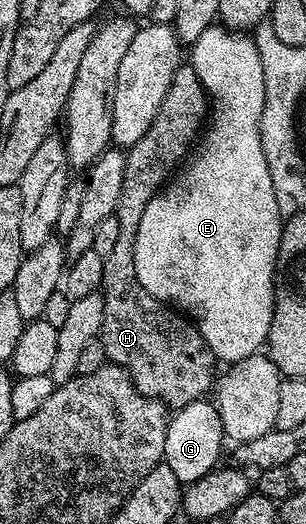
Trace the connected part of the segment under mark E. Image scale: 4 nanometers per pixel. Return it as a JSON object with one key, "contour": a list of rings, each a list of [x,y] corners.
{"contour":[[[215,25],[204,29],[204,33],[200,33],[200,37],[189,48],[188,63],[189,66],[196,69],[196,77],[200,77],[206,90],[208,122],[205,124],[196,146],[189,152],[188,158],[185,160],[186,168],[184,168],[184,163],[181,170],[148,201],[148,205],[144,209],[144,217],[140,217],[140,225],[134,242],[134,264],[140,285],[144,285],[148,289],[148,293],[152,293],[152,297],[156,297],[160,302],[189,317],[198,332],[204,337],[215,360],[222,362],[223,359],[223,364],[229,365],[238,363],[250,355],[259,354],[263,350],[264,344],[270,337],[272,313],[274,312],[274,267],[278,264],[284,217],[276,205],[276,193],[272,189],[272,177],[268,173],[268,161],[264,157],[260,137],[260,121],[264,113],[264,65],[260,61],[257,42],[249,34],[225,25]]]}

